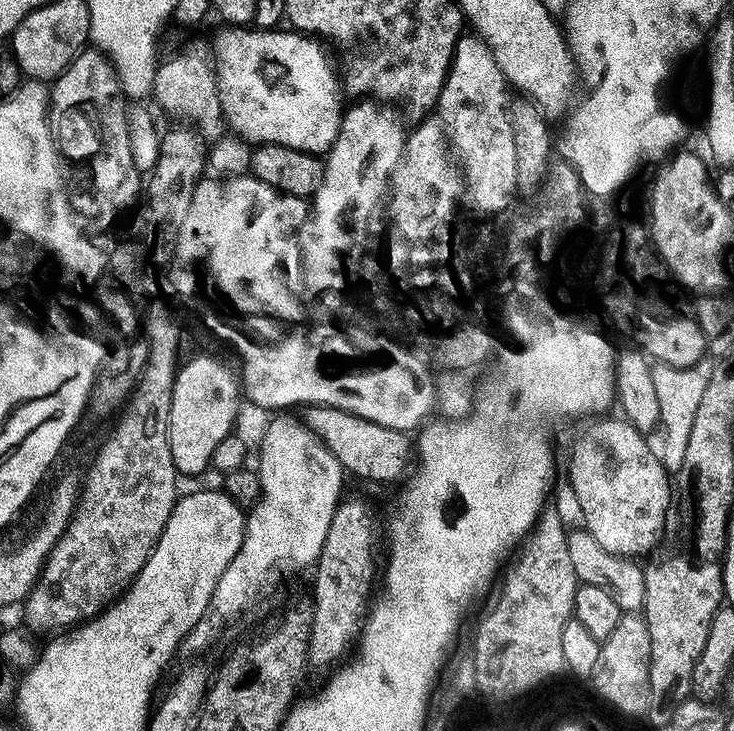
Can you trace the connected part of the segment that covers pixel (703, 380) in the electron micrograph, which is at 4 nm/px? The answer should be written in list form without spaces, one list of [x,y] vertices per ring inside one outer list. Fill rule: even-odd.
[[[706,354],[692,367],[676,368],[668,364],[653,363],[651,365],[651,376],[654,381],[654,389],[660,407],[660,430],[664,432],[662,444],[658,446],[658,457],[664,468],[670,474],[680,472],[683,459],[686,458],[687,443],[690,440],[691,427],[699,401],[705,391],[712,372],[716,366],[715,359]]]

